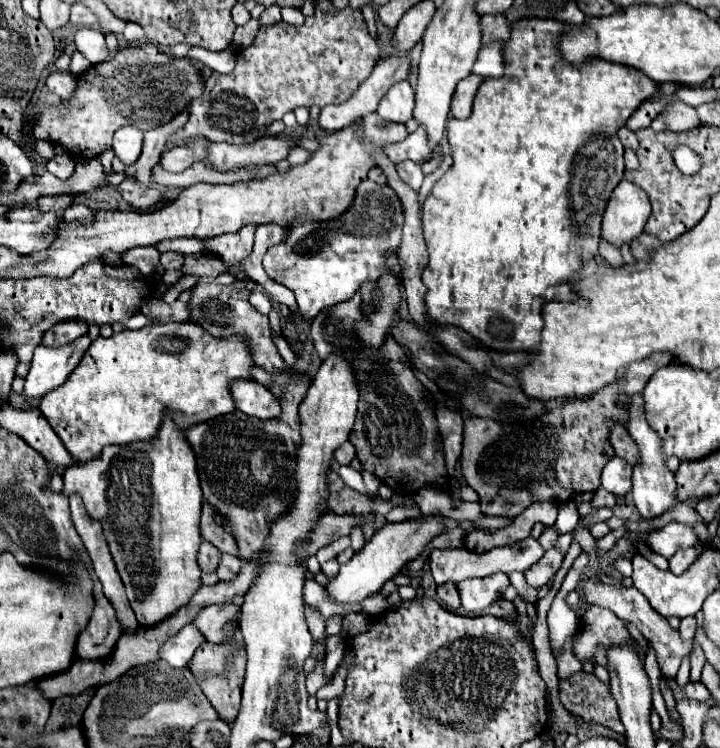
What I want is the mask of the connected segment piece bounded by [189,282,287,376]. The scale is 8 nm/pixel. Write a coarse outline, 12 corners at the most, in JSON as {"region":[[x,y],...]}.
{"region":[[199,282],[191,320],[215,338],[241,334],[271,376],[287,370],[247,290]]}

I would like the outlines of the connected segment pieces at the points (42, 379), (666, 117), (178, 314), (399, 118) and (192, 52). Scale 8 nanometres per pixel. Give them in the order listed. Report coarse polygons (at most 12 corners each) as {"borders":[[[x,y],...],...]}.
{"borders":[[[91,340],[35,350],[23,394],[43,398],[65,384]],[[669,104],[651,124],[653,130],[685,132],[701,126],[695,108]],[[175,300],[169,320],[189,320],[189,304]],[[397,82],[381,98],[377,114],[389,122],[413,118],[413,90]],[[191,46],[187,58],[217,72],[231,72],[235,54]]]}

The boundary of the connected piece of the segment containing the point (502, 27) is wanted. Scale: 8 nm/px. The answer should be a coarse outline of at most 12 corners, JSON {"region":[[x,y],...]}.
{"region":[[503,14],[483,16],[483,44],[507,40],[511,22]]}

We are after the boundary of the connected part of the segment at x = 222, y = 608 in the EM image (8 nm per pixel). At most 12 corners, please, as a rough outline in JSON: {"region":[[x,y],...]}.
{"region":[[235,604],[203,608],[193,624],[207,642],[223,642]]}

